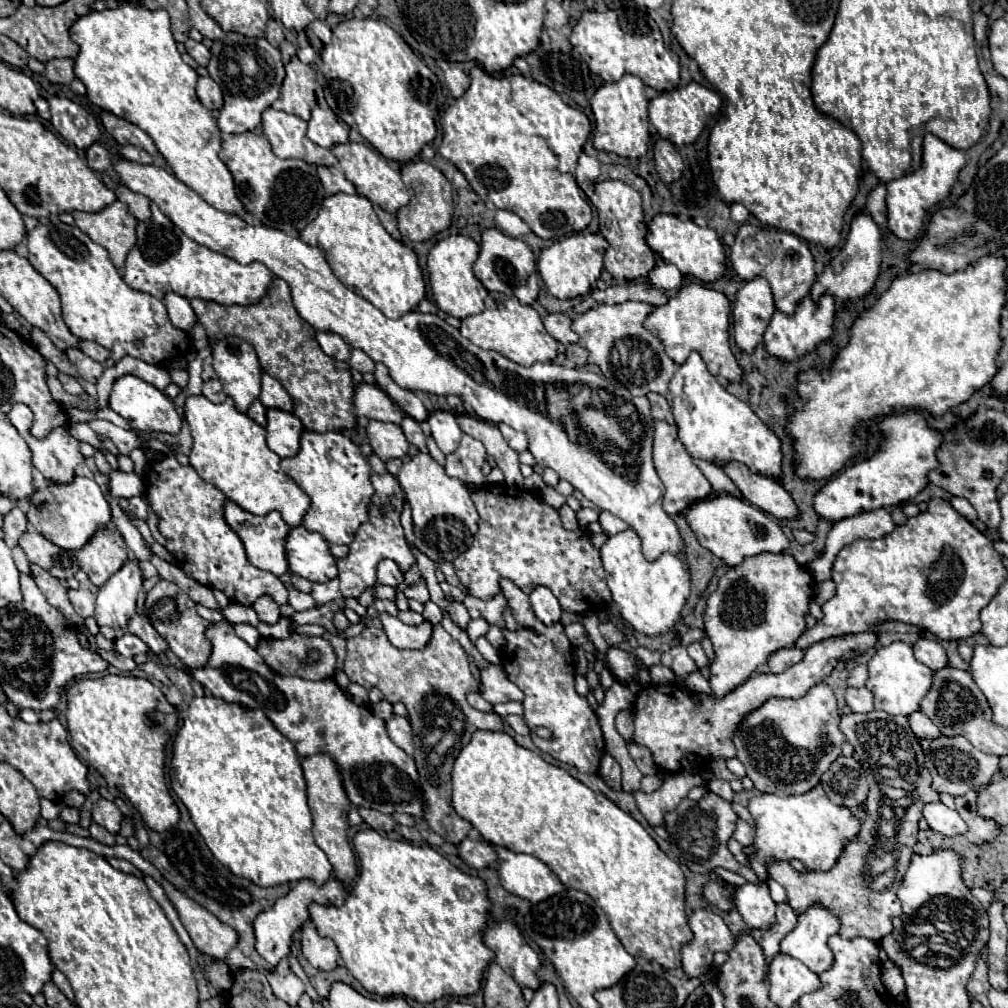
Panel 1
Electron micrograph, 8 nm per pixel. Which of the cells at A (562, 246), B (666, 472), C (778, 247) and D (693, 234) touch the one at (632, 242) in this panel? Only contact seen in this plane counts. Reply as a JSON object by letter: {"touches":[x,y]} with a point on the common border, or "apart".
{"A":{"touches":[607,250]},"B":"apart","C":"apart","D":{"touches":[646,242]}}

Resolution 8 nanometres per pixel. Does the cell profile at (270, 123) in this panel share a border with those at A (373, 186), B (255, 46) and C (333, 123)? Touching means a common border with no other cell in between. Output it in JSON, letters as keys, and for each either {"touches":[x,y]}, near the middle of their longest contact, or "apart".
{"A":{"touches":[334,156]},"B":{"touches":[261,115]},"C":{"touches":[312,140]}}

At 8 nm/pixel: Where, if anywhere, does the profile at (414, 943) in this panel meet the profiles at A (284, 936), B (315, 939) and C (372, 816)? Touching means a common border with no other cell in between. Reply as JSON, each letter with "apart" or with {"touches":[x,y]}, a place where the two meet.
{"A":{"touches":[325,904]},"B":{"touches":[328,938]},"C":{"touches":[378,831]}}

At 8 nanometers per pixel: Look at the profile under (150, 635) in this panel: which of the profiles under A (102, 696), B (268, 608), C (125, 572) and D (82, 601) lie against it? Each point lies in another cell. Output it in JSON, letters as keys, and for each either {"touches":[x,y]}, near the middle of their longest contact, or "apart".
{"A":"apart","B":"apart","C":{"touches":[128,619]},"D":"apart"}

